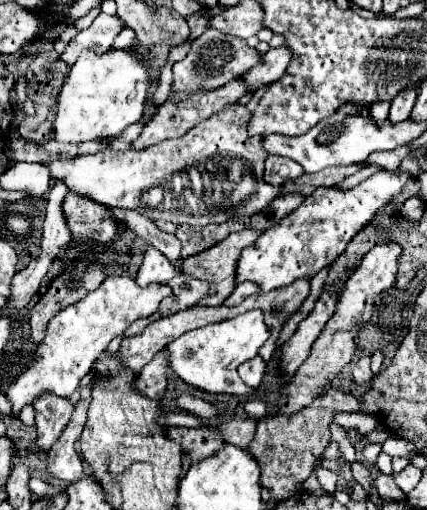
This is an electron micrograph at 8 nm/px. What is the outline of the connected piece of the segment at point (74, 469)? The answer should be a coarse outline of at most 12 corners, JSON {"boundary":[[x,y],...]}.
{"boundary":[[90,385],[82,389],[62,437],[48,451],[48,471],[56,479],[84,475],[78,441],[90,405]]}

